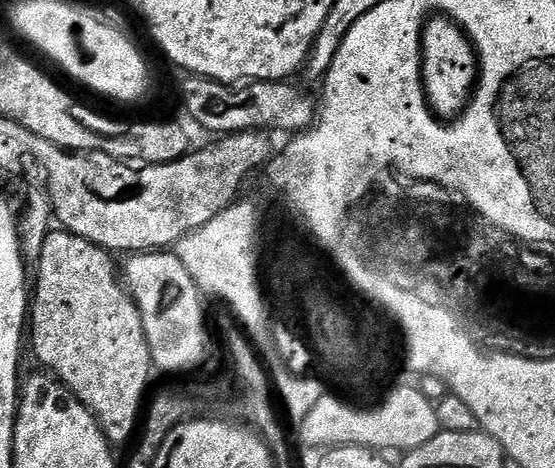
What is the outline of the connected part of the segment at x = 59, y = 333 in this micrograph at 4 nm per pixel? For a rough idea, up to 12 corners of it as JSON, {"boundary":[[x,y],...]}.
{"boundary":[[50,230],[27,332],[46,373],[134,439],[153,360],[114,257]]}

